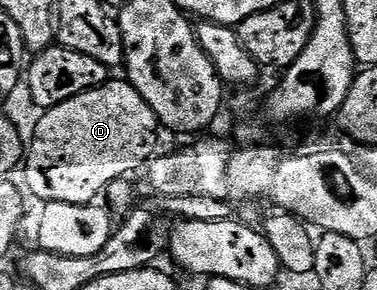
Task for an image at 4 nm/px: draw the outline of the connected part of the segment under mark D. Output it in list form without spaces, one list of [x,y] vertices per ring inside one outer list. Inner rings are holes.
[[[116,79],[109,80],[107,85],[86,91],[82,95],[78,95],[74,99],[70,99],[66,103],[62,103],[58,107],[47,110],[43,114],[44,117],[36,125],[36,134],[33,135],[32,141],[30,137],[30,144],[26,149],[26,166],[28,165],[28,189],[27,192],[40,200],[40,203],[47,203],[50,201],[57,201],[58,203],[74,203],[75,205],[91,205],[105,192],[108,184],[114,183],[120,178],[127,178],[132,175],[136,168],[143,166],[145,162],[153,156],[152,148],[156,145],[156,129],[158,130],[158,122],[154,111],[147,105],[146,99],[142,97],[132,84],[127,80]]]

